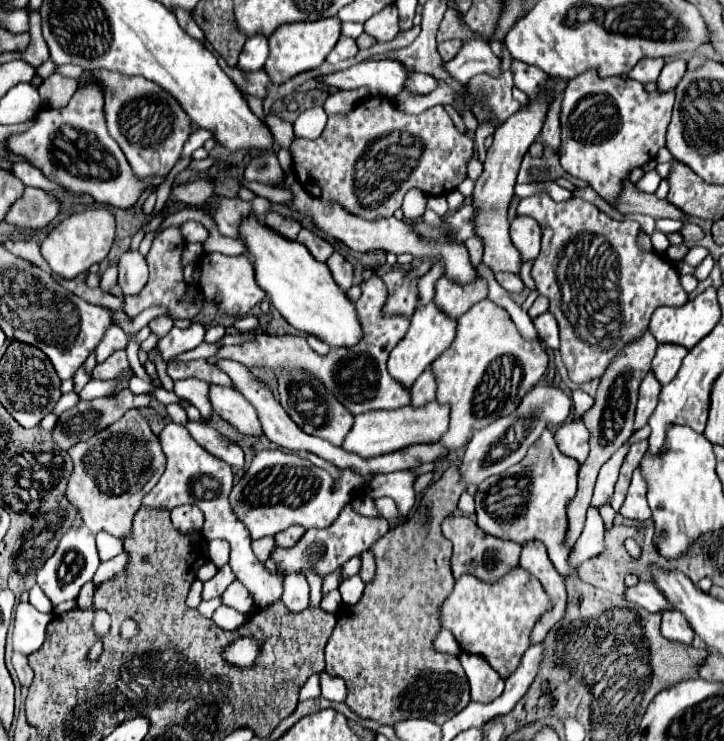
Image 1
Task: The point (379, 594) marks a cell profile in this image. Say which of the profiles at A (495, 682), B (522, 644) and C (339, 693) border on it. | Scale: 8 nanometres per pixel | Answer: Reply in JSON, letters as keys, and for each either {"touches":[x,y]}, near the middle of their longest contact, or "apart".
{"A":{"touches":[465,677]},"B":{"touches":[443,602]},"C":{"touches":[341,679]}}

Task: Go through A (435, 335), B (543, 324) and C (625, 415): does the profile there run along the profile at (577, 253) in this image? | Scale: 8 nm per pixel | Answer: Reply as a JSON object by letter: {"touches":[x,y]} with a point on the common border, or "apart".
{"A":"apart","B":{"touches":[558,326]},"C":{"touches":[620,353]}}

